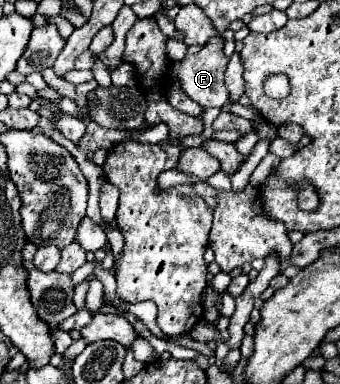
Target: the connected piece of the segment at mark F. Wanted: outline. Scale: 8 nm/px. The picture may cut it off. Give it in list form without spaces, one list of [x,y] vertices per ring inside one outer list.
[[[214,36],[198,54],[186,56],[182,62],[174,62],[170,66],[170,72],[180,80],[182,90],[194,102],[198,102],[204,110],[206,108],[222,108],[228,102],[228,90],[224,86],[224,72],[226,72],[228,58],[222,54],[222,46],[224,46],[222,36]]]

